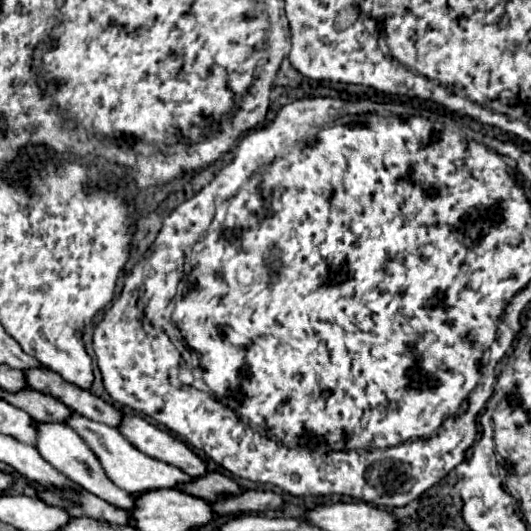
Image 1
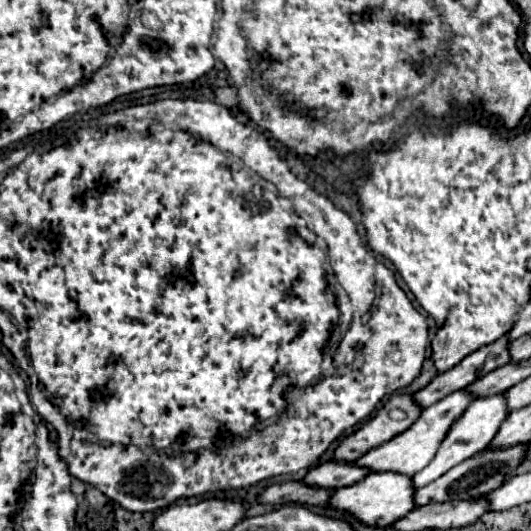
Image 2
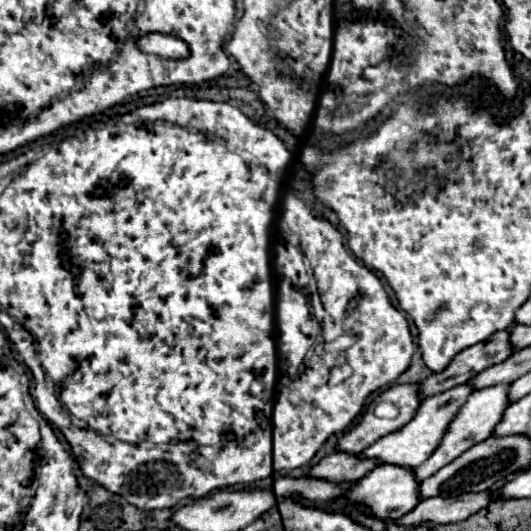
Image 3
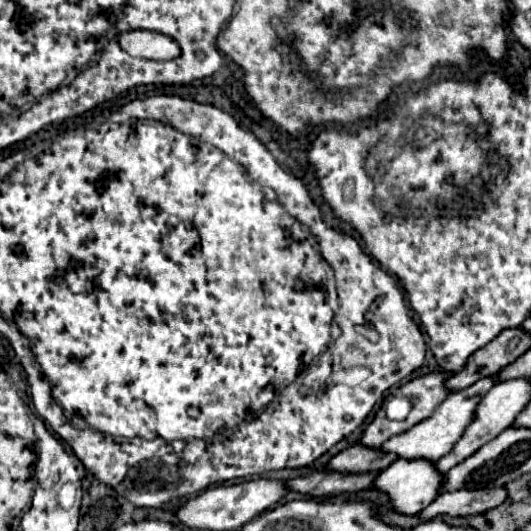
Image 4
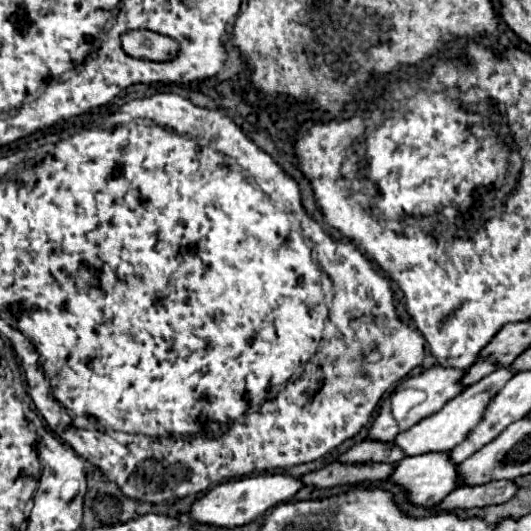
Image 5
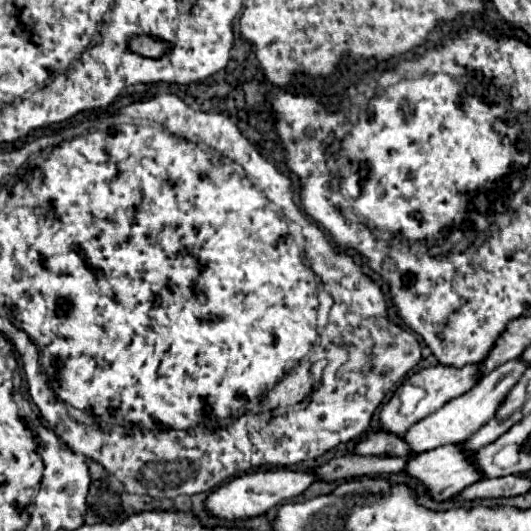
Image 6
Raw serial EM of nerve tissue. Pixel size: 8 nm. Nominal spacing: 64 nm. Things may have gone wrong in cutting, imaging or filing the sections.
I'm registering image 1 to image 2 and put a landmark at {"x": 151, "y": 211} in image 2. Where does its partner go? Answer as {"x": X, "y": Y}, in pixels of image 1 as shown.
{"x": 361, "y": 206}

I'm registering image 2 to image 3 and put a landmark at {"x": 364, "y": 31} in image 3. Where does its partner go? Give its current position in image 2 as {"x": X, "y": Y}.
{"x": 376, "y": 32}

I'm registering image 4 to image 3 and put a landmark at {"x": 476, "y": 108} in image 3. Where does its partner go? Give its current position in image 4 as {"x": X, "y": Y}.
{"x": 488, "y": 109}

